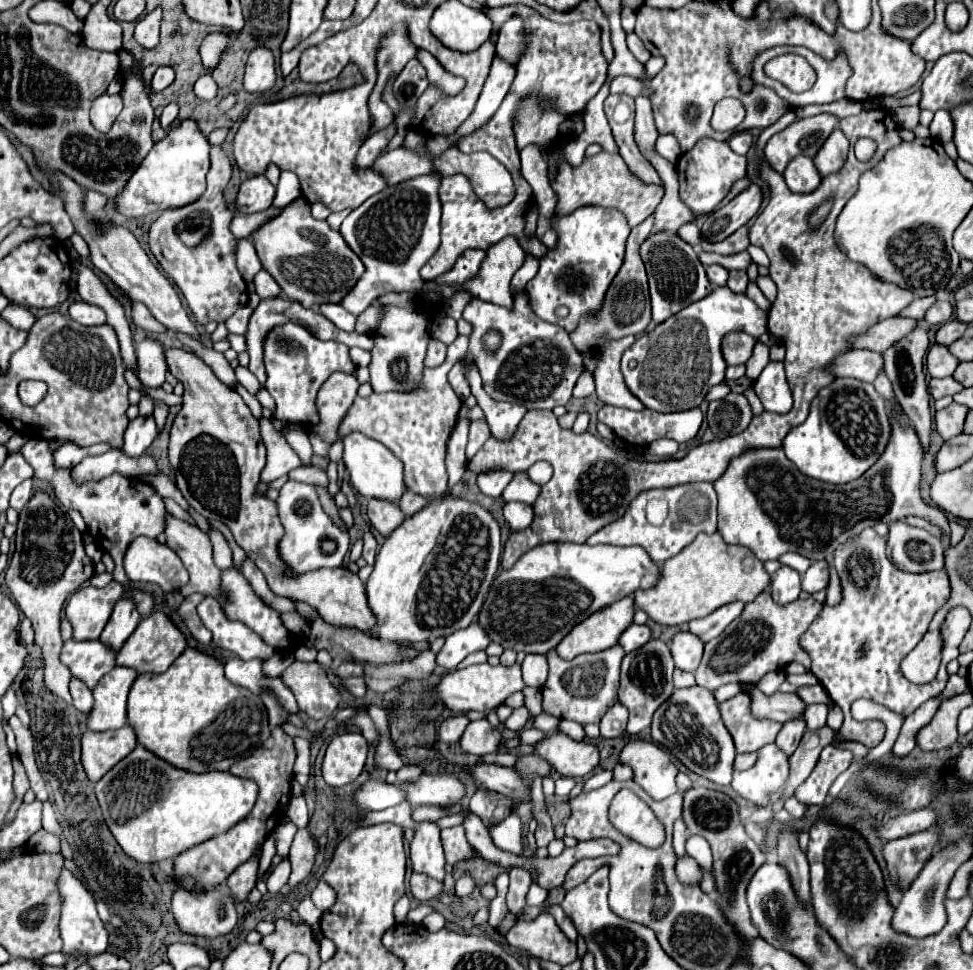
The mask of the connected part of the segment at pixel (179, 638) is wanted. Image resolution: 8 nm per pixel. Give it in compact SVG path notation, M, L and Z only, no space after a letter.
M158 611L138 623L136 631L128 637L128 641L118 651L116 665L136 669L138 673L144 673L144 671L146 673L162 673L178 659L178 655L184 649L186 649L186 637L180 633L180 629L176 629L176 625L166 617L166 613Z

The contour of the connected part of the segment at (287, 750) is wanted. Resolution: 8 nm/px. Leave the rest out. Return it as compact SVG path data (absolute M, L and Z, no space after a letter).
M280 727L272 729L272 735L256 753L246 757L244 761L238 761L232 765L230 773L242 779L250 779L258 785L258 799L254 809L244 817L244 821L238 821L228 833L220 833L216 837L210 837L208 841L202 841L200 845L194 845L192 849L180 853L174 863L174 875L172 875L172 889L184 887L184 889L210 889L228 879L232 871L236 871L238 865L246 863L254 853L260 851L266 837L280 825L284 819L286 807L290 803L290 783L292 783L292 767L296 761L296 749L292 745L292 737L286 735Z

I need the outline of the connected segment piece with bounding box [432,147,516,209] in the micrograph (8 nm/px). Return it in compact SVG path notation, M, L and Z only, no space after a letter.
M450 147L446 149L442 155L436 155L432 157L432 171L440 173L442 177L448 177L448 175L454 175L454 173L464 173L472 187L476 189L476 195L488 205L488 209L498 209L498 207L504 207L512 201L516 189L514 189L514 181L512 181L512 175L508 173L508 169L496 161L492 155L484 155L484 153L474 153L474 155L464 155L460 153L456 147Z

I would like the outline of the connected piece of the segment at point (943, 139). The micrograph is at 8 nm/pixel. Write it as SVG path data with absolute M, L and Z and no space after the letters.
M938 111L930 123L930 133L934 139L938 139L940 143L948 143L952 141L954 135L954 125L952 119L948 115L948 111Z

